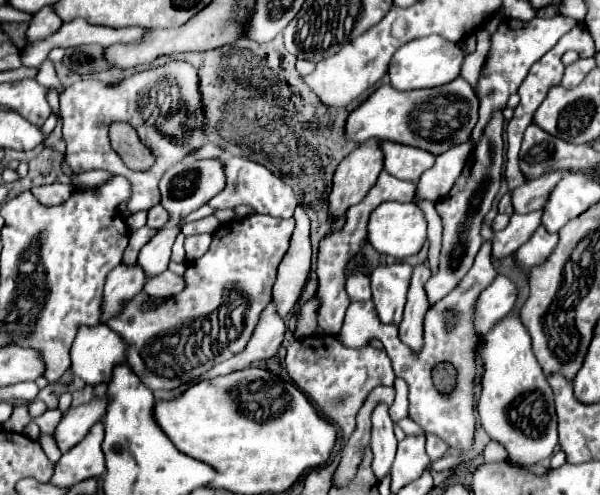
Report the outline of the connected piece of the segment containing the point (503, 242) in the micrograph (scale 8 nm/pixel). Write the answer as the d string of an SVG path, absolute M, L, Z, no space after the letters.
M541 209L527 213L527 215L513 215L507 229L497 231L493 237L493 255L505 257L525 245L529 237L539 229L541 225Z

